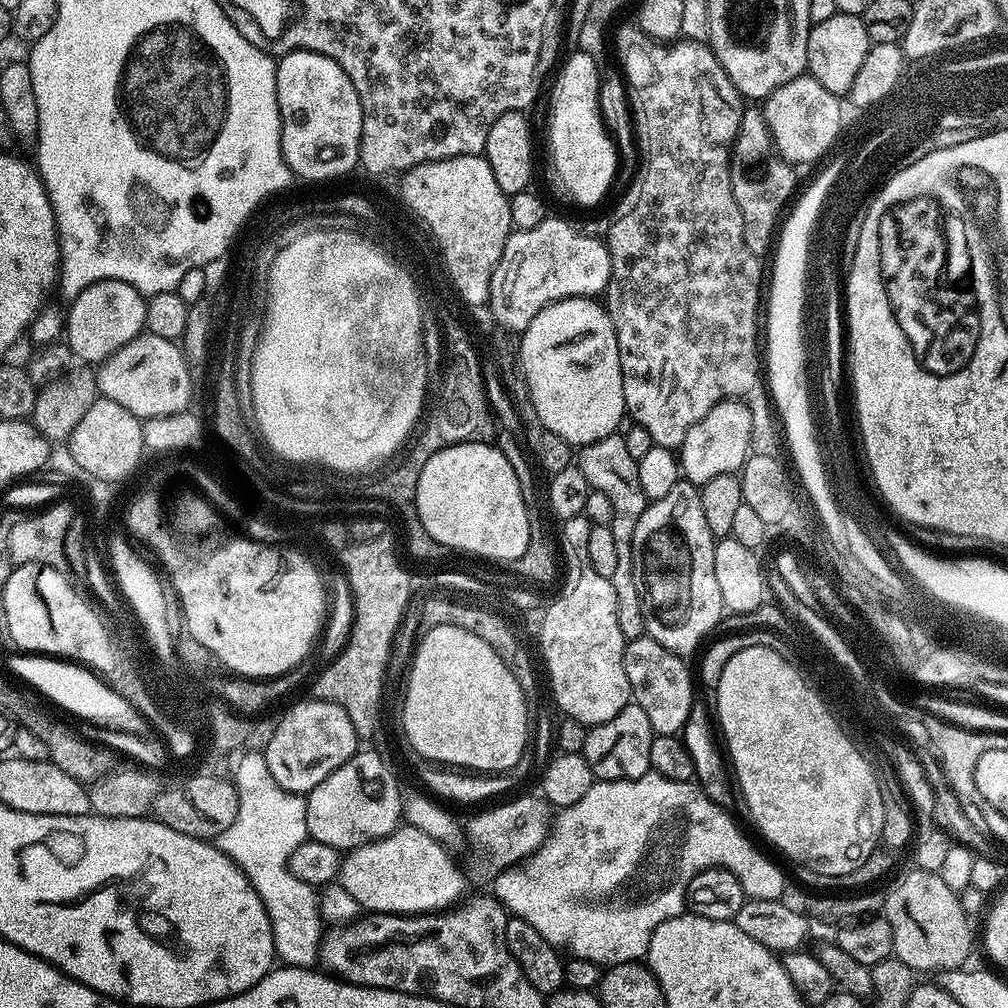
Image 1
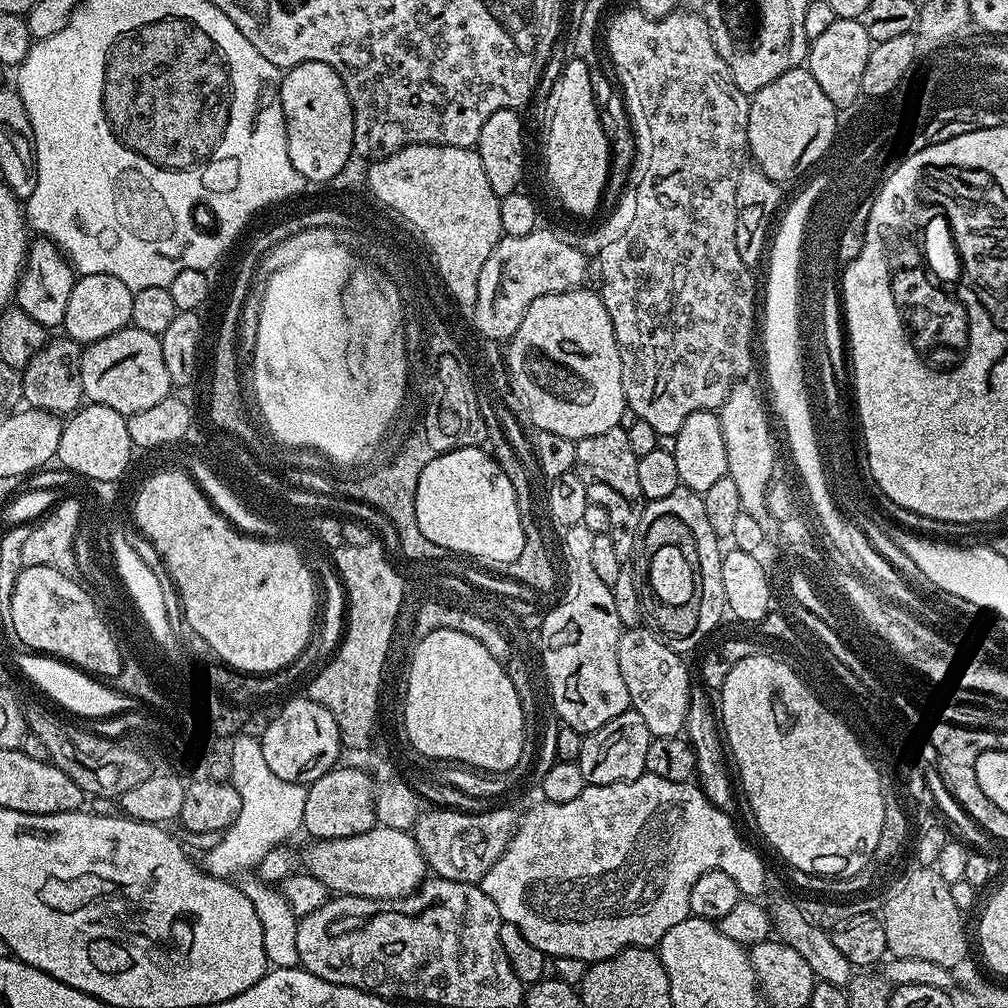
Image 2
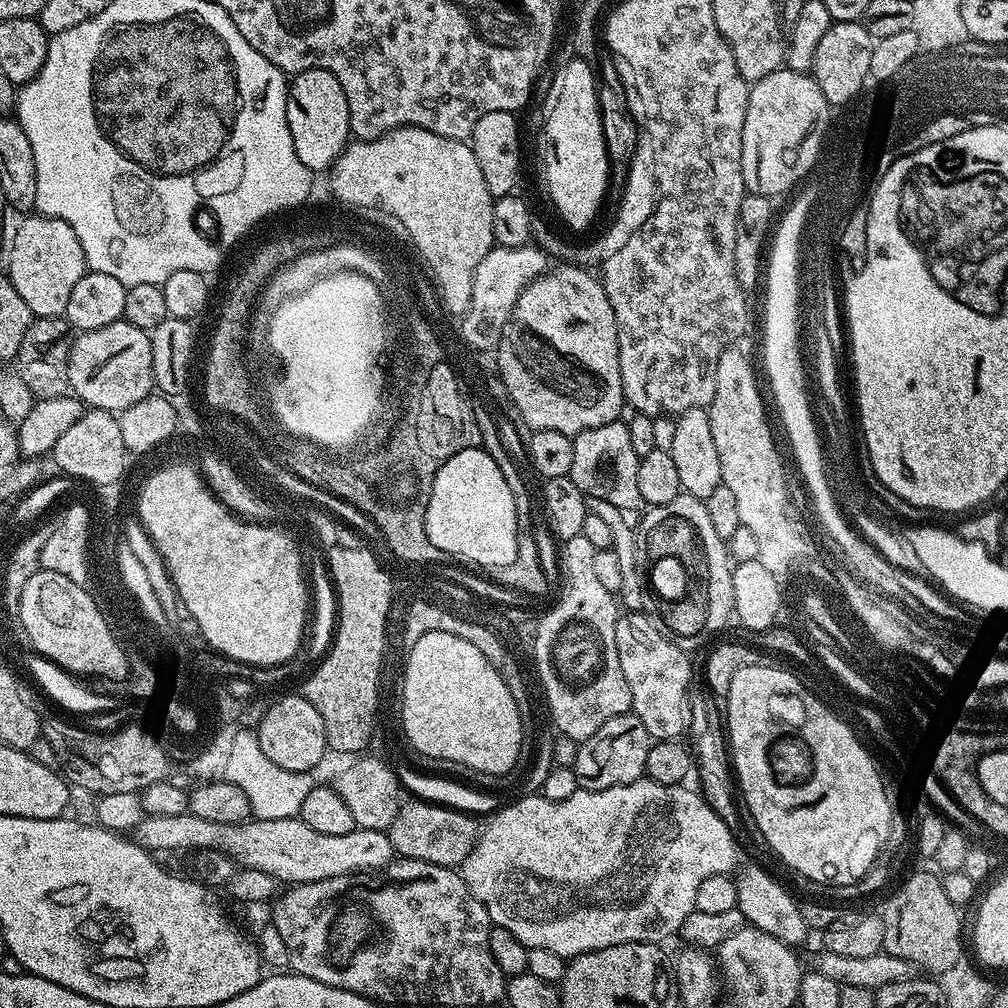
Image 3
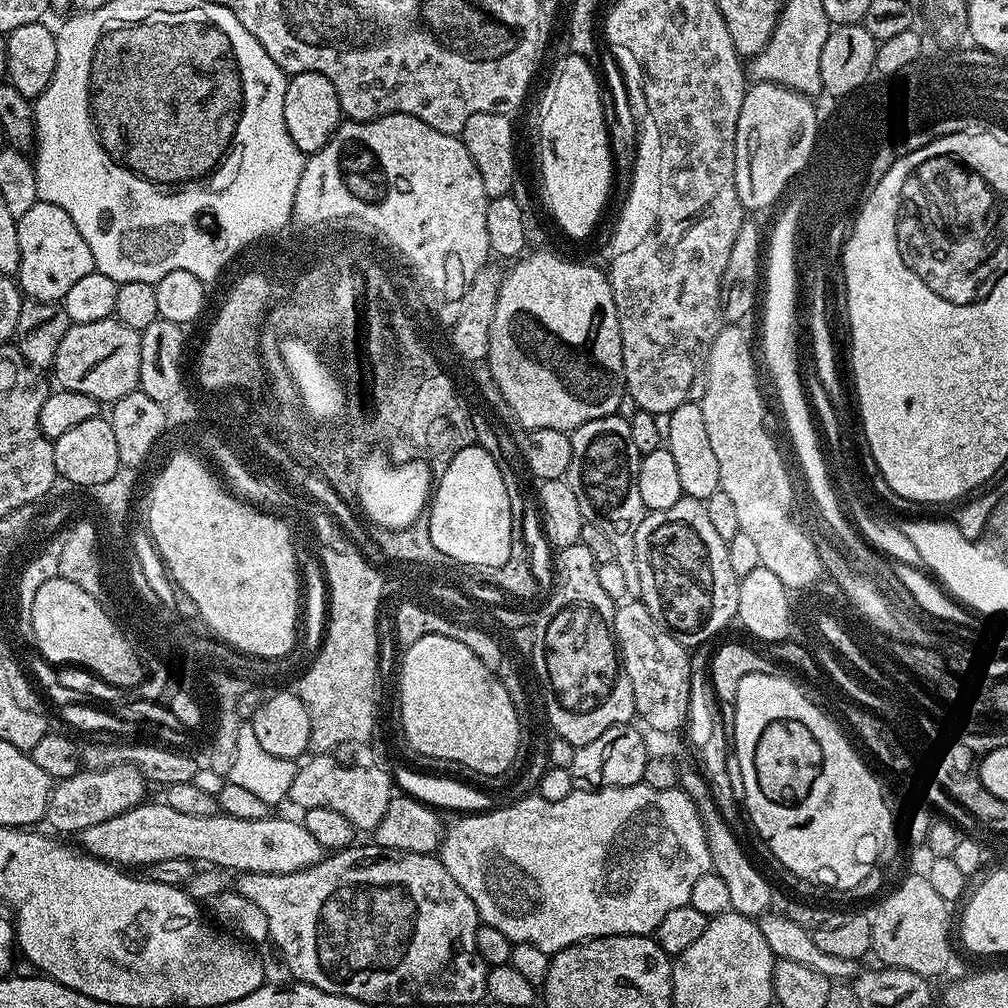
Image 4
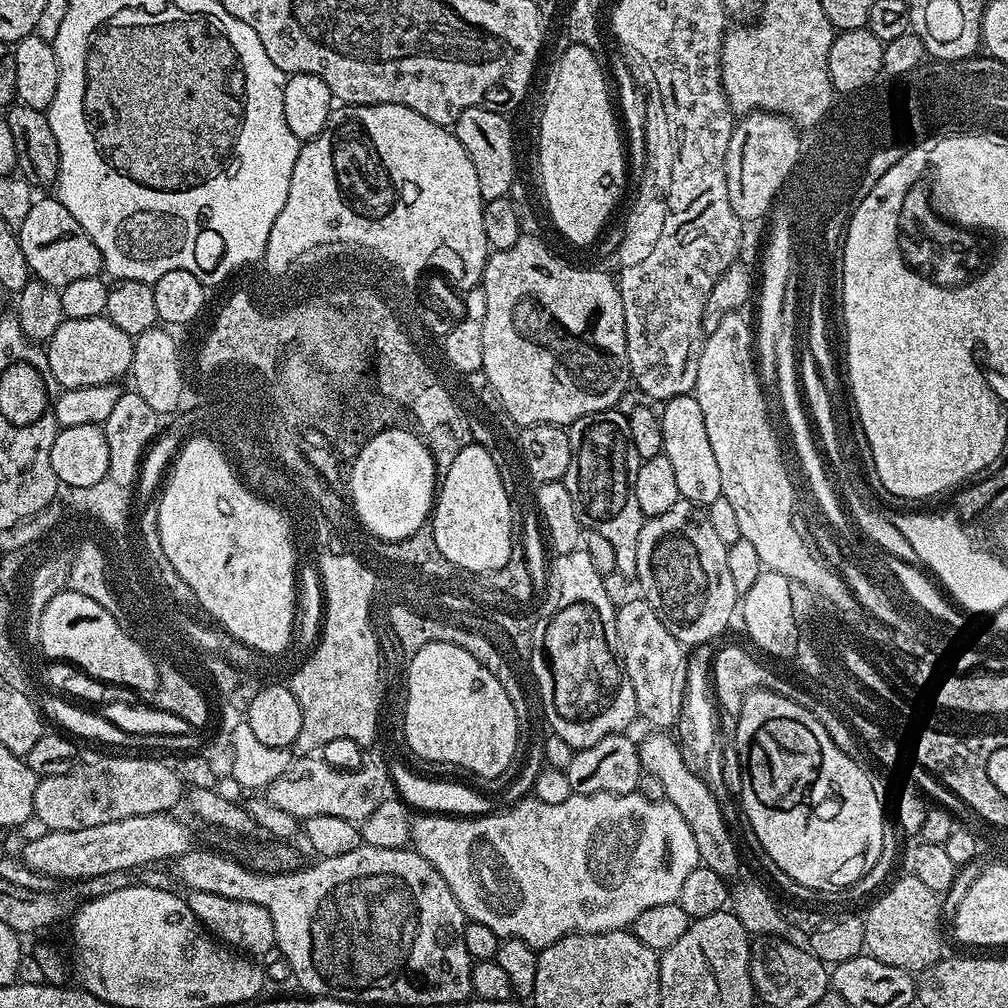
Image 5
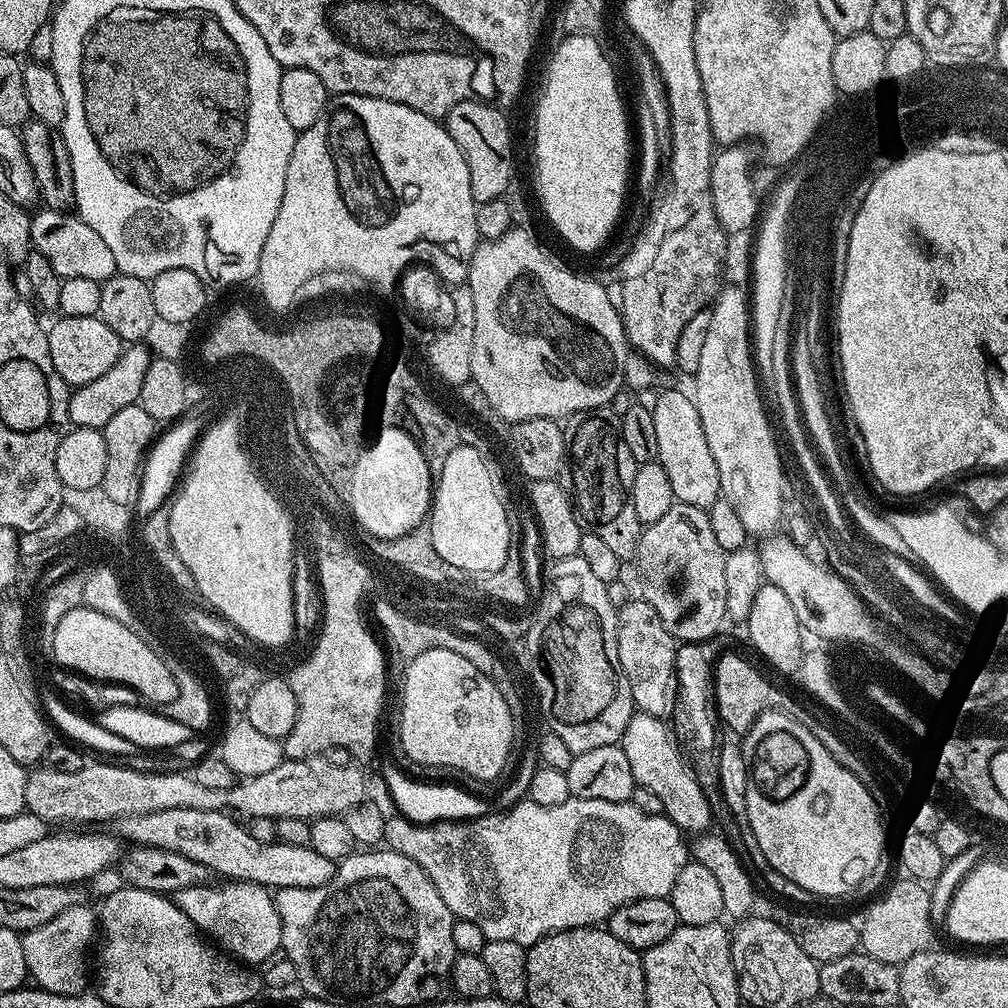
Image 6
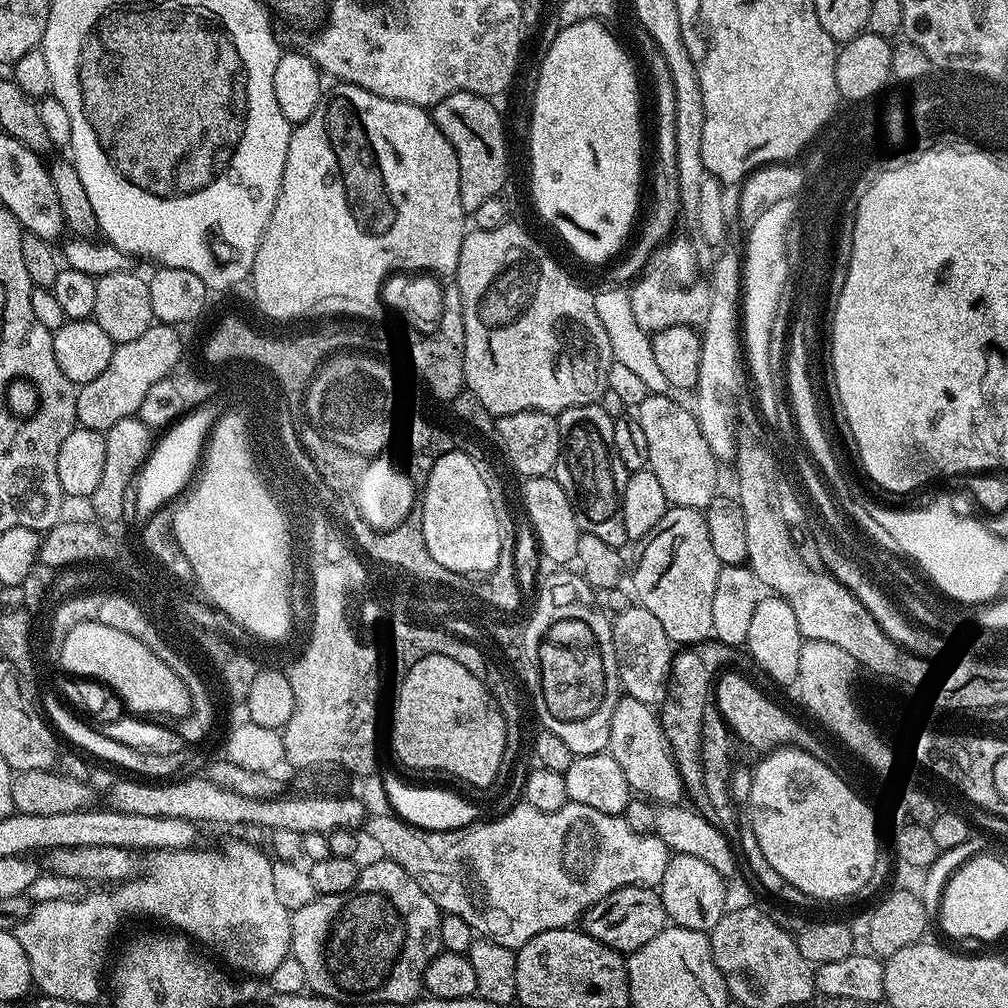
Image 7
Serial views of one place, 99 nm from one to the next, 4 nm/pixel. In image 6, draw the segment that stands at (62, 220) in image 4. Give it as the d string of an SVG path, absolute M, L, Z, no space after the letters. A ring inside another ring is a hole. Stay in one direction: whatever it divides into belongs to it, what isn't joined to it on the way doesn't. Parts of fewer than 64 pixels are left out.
M40 210L40 213L35 213L32 216L31 247L42 254L42 258L50 262L54 274L62 278L94 278L103 282L117 275L114 254L110 254L106 242L102 242L102 237L71 211Z

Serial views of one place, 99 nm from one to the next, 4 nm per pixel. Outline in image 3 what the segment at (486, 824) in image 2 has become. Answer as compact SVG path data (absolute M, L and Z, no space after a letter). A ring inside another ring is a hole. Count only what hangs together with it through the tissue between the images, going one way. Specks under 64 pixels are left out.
M413 799L412 804L401 803L398 818L387 828L393 853L406 860L421 860L438 866L456 868L464 863L476 844L478 824L471 815L440 804L424 803Z

